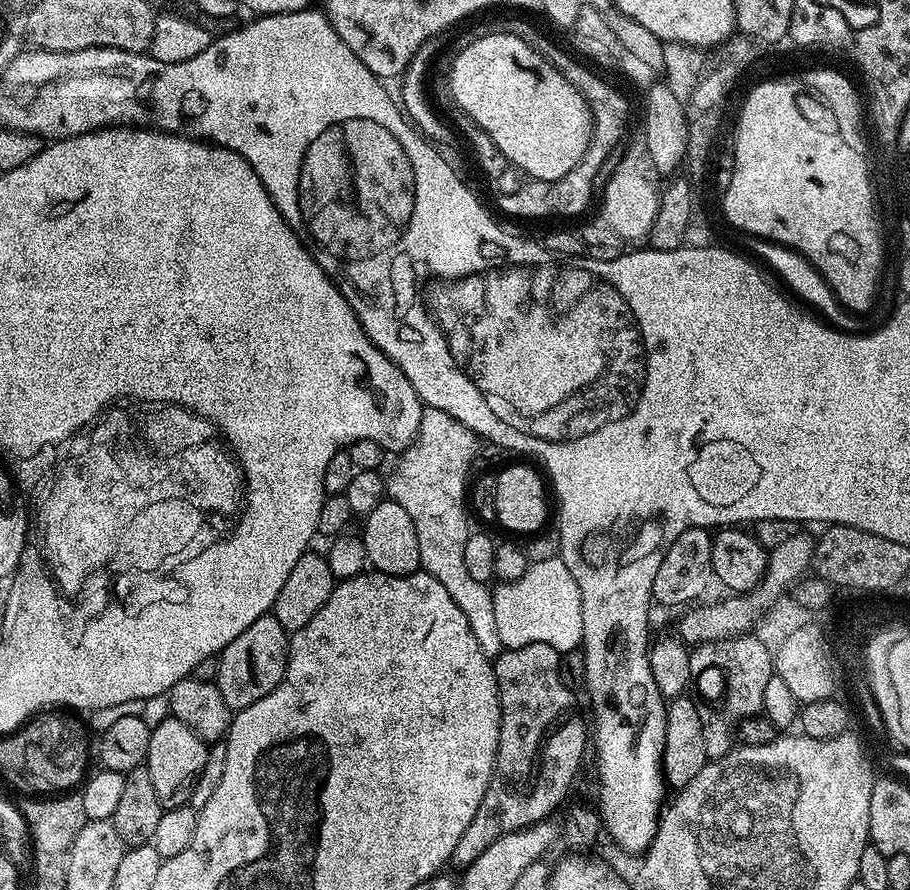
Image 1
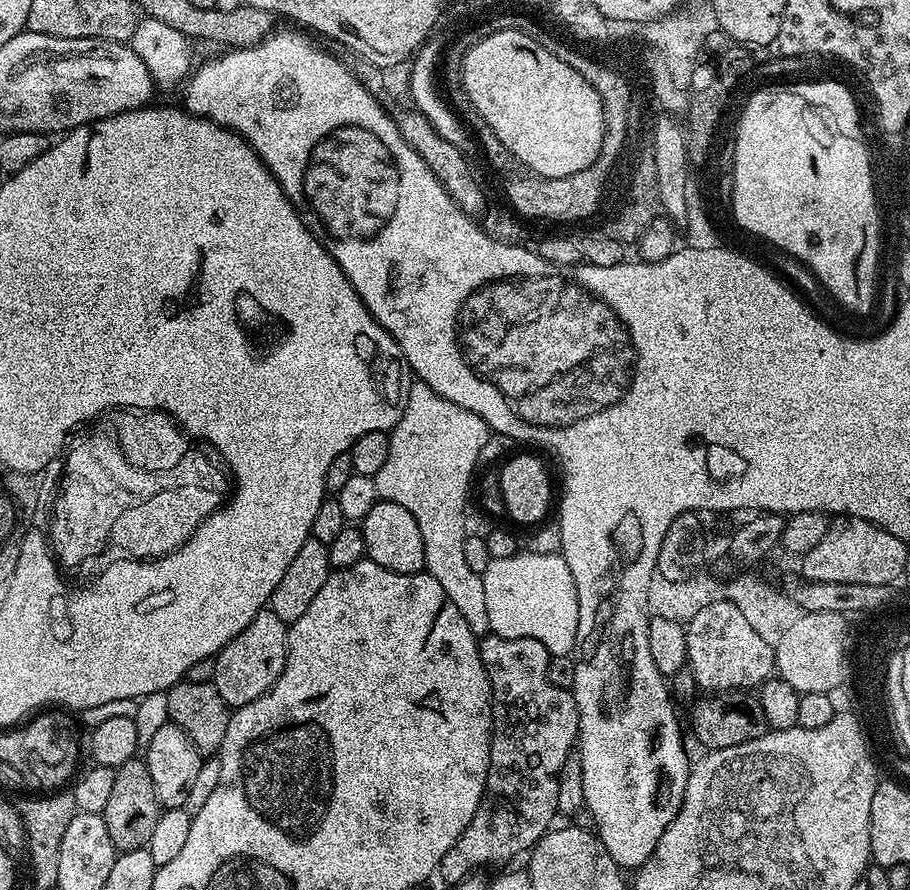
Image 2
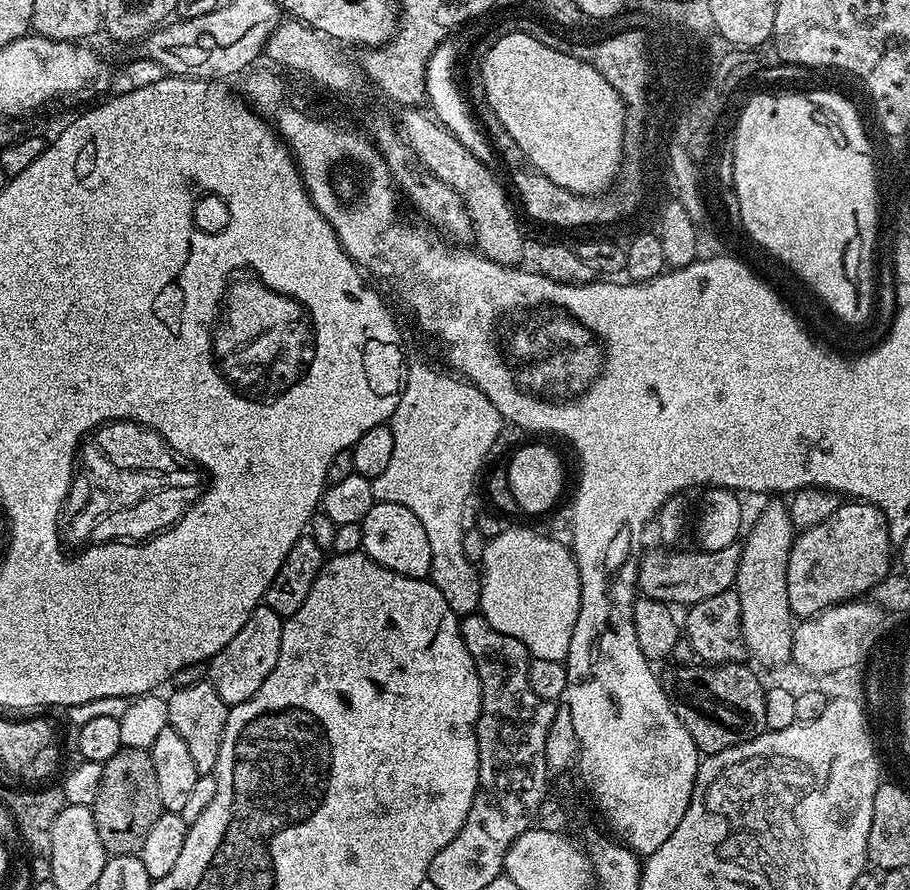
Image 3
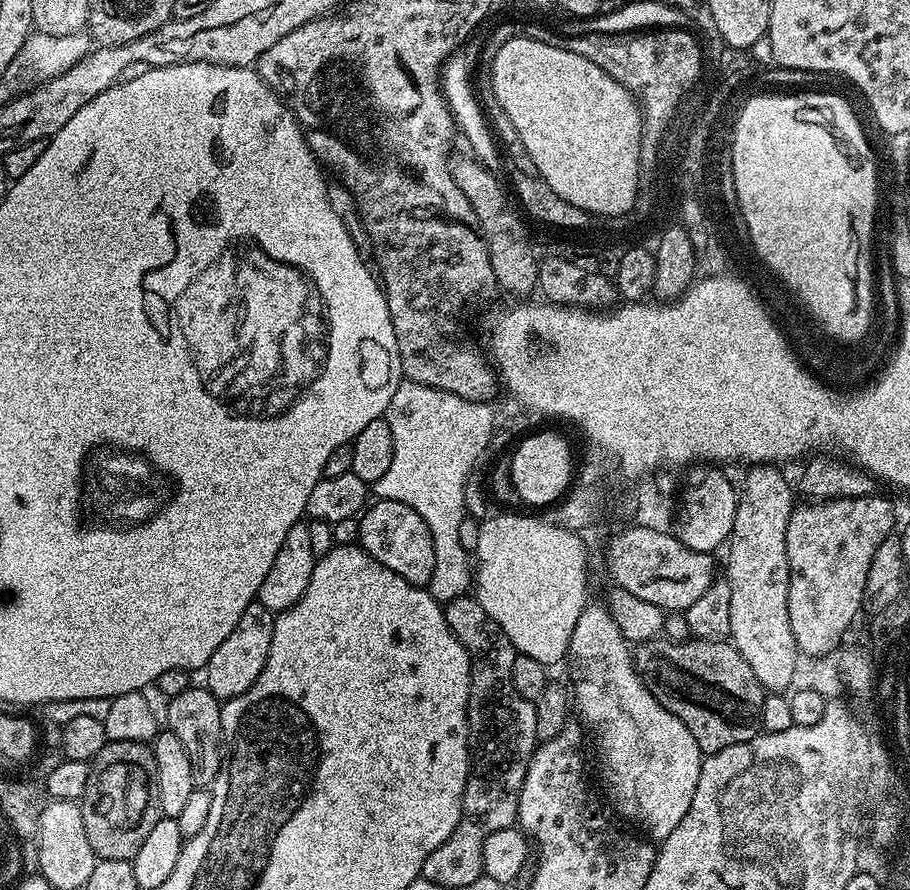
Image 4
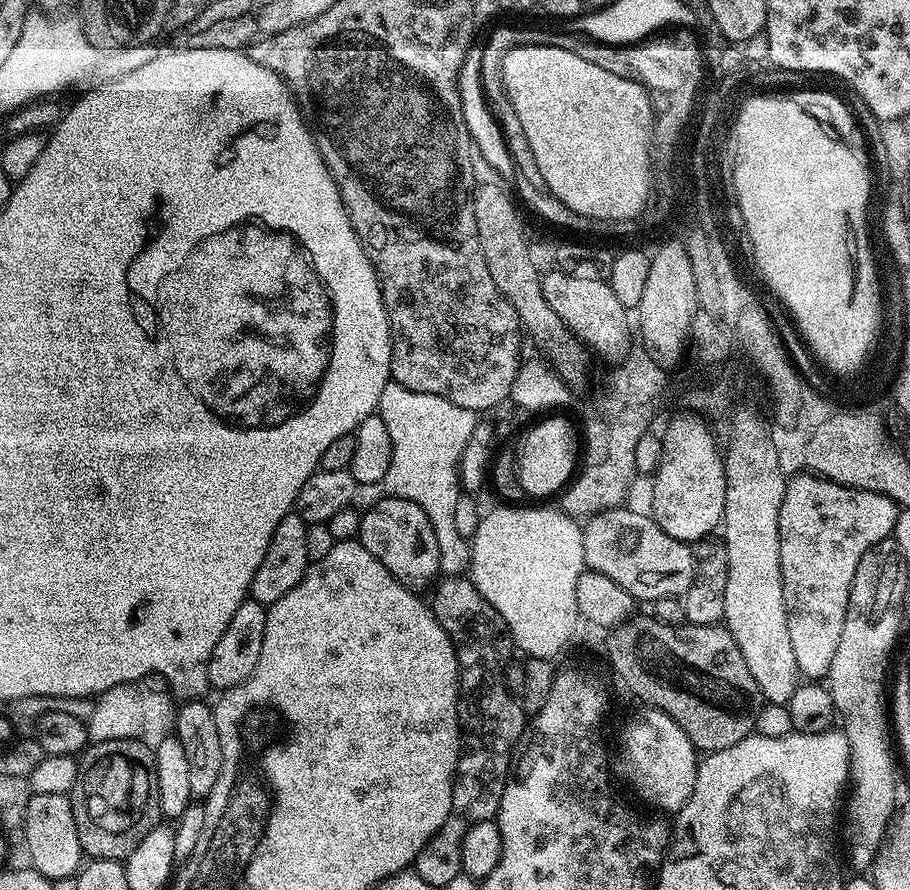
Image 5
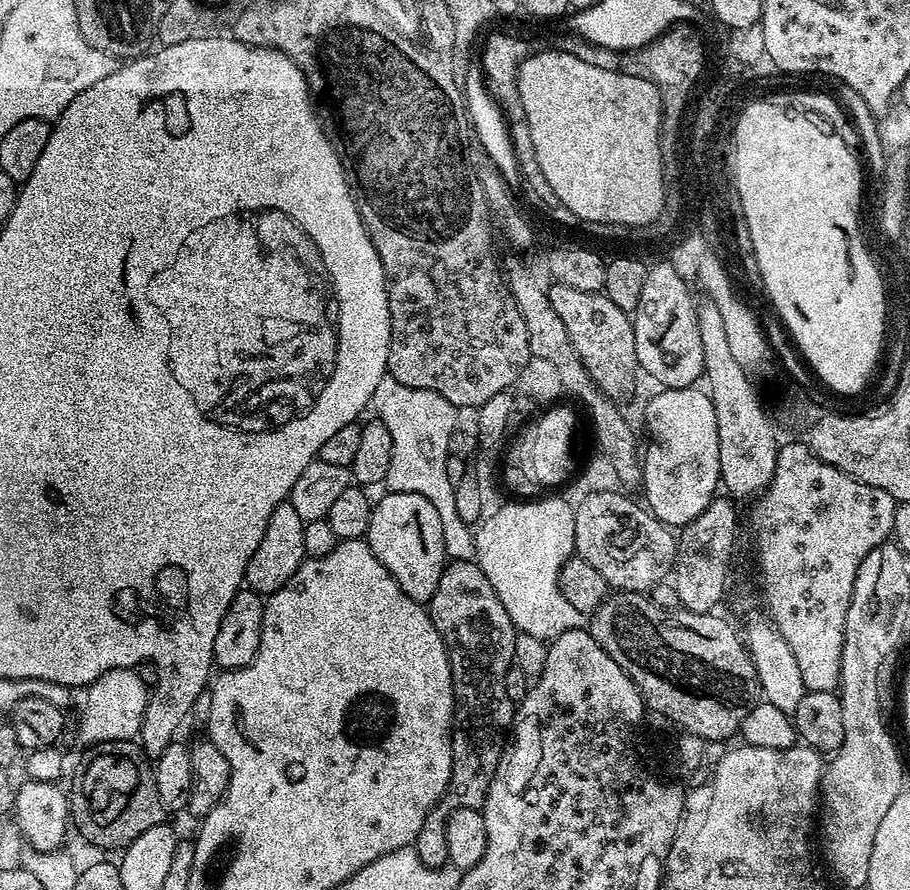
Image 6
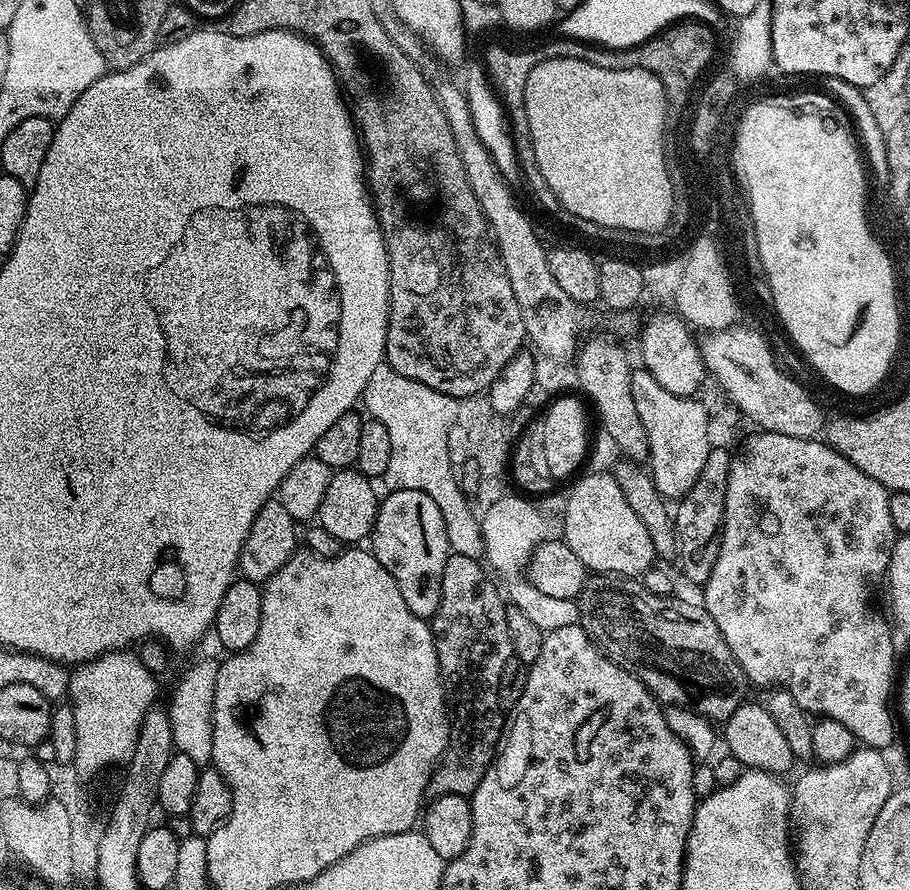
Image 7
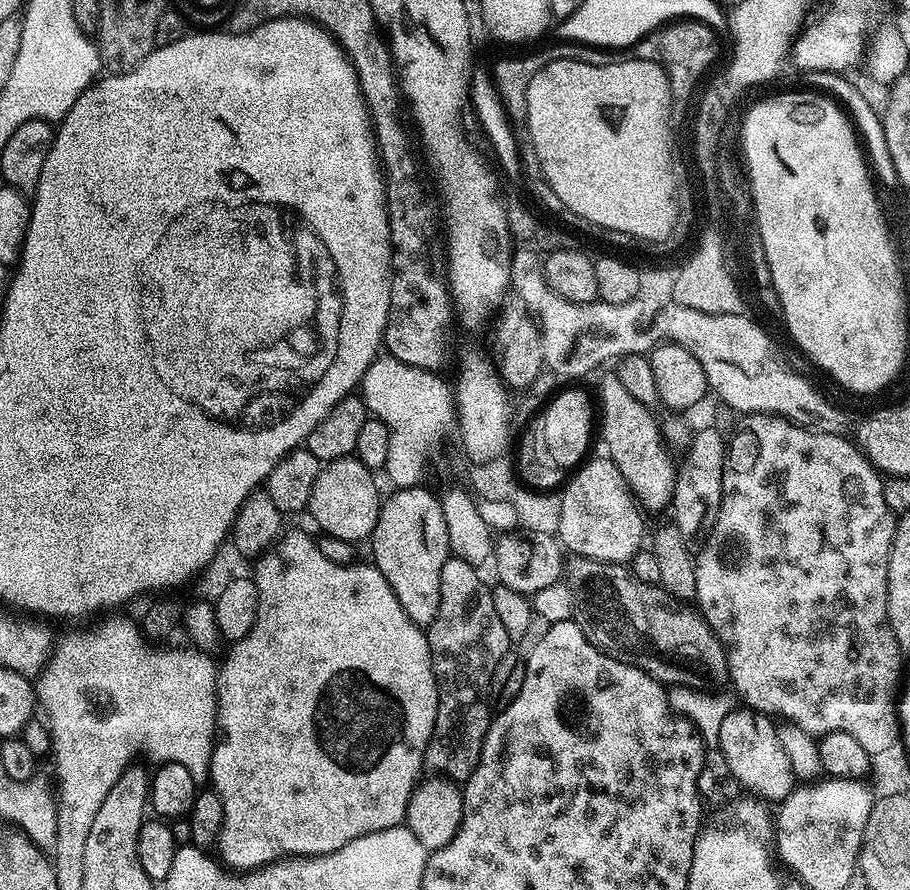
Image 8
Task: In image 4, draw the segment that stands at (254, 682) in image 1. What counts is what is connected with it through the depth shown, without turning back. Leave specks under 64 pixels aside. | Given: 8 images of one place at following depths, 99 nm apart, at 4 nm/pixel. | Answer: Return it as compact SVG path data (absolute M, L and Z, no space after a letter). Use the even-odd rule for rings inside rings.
M253 602L250 606L246 606L246 610L242 610L242 618L238 618L234 630L230 630L228 637L222 641L222 646L218 646L214 654L210 654L208 663L202 669L205 680L203 683L208 691L216 695L217 700L223 702L238 694L246 694L246 690L254 686L270 654L270 638L274 638L275 621L274 613L259 602Z

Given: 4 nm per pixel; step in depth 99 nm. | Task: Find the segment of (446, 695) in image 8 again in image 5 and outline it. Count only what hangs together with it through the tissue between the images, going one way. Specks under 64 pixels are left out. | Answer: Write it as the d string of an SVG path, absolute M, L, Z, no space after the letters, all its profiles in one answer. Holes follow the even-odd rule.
M445 575L443 579L435 585L436 597L430 600L430 607L454 646L460 667L460 700L456 704L456 719L460 726L462 751L456 764L456 776L452 780L452 807L465 816L465 821L490 820L500 808L504 785L510 776L510 765L514 760L512 747L519 742L520 735L526 732L526 713L521 701L504 684L504 673L513 659L514 645L502 614L498 614L498 610L486 602L484 595L467 575Z

